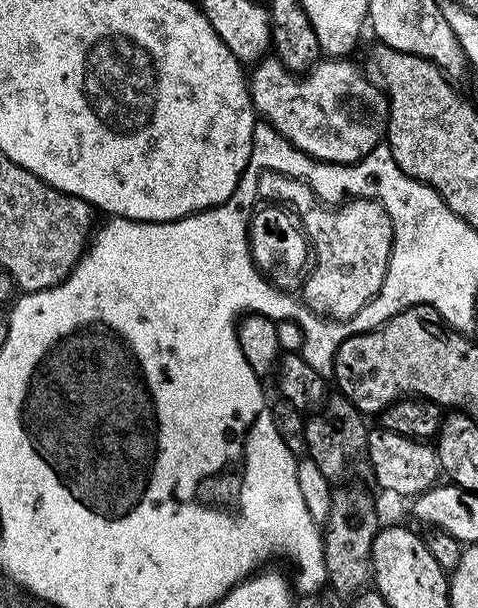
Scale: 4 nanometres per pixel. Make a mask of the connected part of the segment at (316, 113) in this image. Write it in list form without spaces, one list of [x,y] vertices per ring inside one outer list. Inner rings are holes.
[[[265,56],[248,77],[252,106],[295,149],[301,149],[315,161],[355,165],[385,140],[388,98],[371,76],[348,73],[347,63],[344,59],[321,59],[307,73],[297,75],[287,70],[275,56]]]

